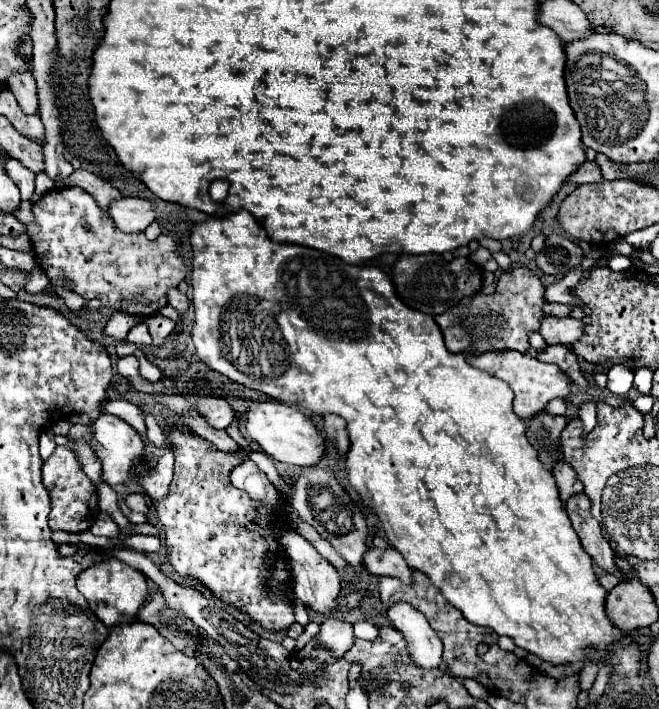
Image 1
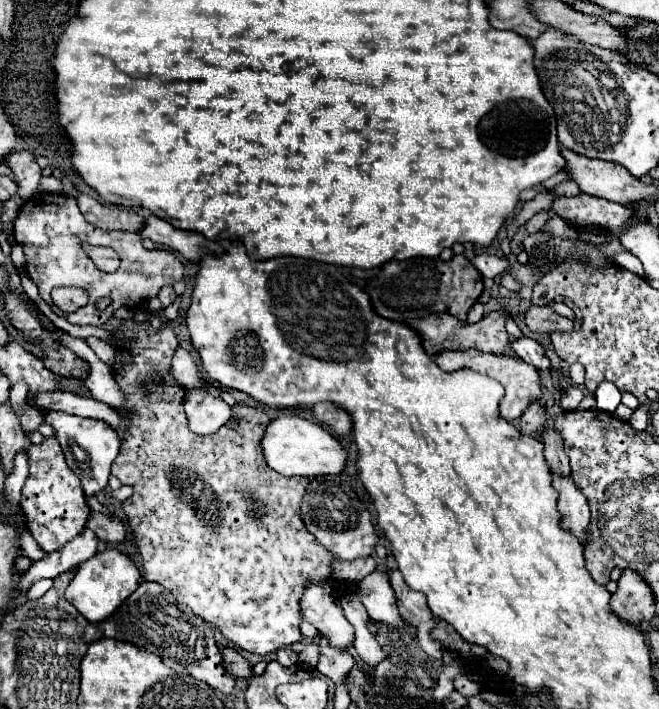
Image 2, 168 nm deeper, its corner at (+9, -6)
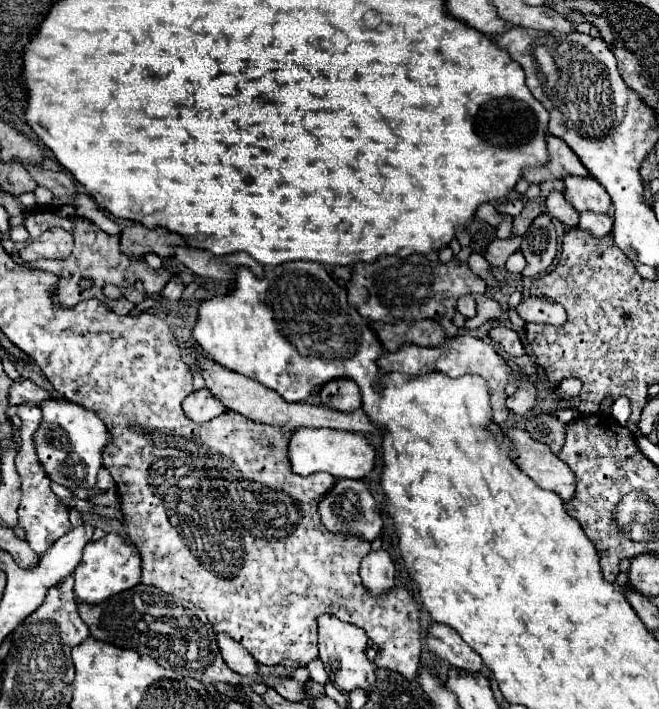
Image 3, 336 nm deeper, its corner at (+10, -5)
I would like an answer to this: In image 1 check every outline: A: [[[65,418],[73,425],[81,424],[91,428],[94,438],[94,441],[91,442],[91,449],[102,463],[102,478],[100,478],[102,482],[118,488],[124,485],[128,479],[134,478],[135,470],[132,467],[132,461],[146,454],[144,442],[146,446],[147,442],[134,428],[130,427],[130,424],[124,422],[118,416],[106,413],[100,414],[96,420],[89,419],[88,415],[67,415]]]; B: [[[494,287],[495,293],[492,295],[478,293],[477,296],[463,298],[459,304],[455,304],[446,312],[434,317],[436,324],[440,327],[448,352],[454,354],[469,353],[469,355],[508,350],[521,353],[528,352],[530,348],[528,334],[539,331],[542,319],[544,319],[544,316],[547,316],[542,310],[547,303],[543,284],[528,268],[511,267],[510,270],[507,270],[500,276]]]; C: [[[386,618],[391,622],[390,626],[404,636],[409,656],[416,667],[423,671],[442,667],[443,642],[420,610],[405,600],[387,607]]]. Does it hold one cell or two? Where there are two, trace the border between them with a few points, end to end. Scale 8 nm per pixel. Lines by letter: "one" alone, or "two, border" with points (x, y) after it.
A: one
B: one
C: one

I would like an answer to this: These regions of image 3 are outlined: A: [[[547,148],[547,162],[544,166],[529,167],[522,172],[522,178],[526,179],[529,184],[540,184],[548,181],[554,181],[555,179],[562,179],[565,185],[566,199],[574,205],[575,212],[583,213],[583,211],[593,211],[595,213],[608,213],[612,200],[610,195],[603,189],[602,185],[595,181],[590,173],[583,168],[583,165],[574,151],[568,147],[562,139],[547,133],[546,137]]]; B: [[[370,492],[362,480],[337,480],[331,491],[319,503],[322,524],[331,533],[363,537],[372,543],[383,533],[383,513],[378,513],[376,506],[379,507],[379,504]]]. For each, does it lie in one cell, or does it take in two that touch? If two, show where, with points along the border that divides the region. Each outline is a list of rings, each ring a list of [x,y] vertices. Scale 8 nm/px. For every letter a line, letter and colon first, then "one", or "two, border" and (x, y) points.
A: two, border (589, 176), (566, 174), (560, 178)
B: one

